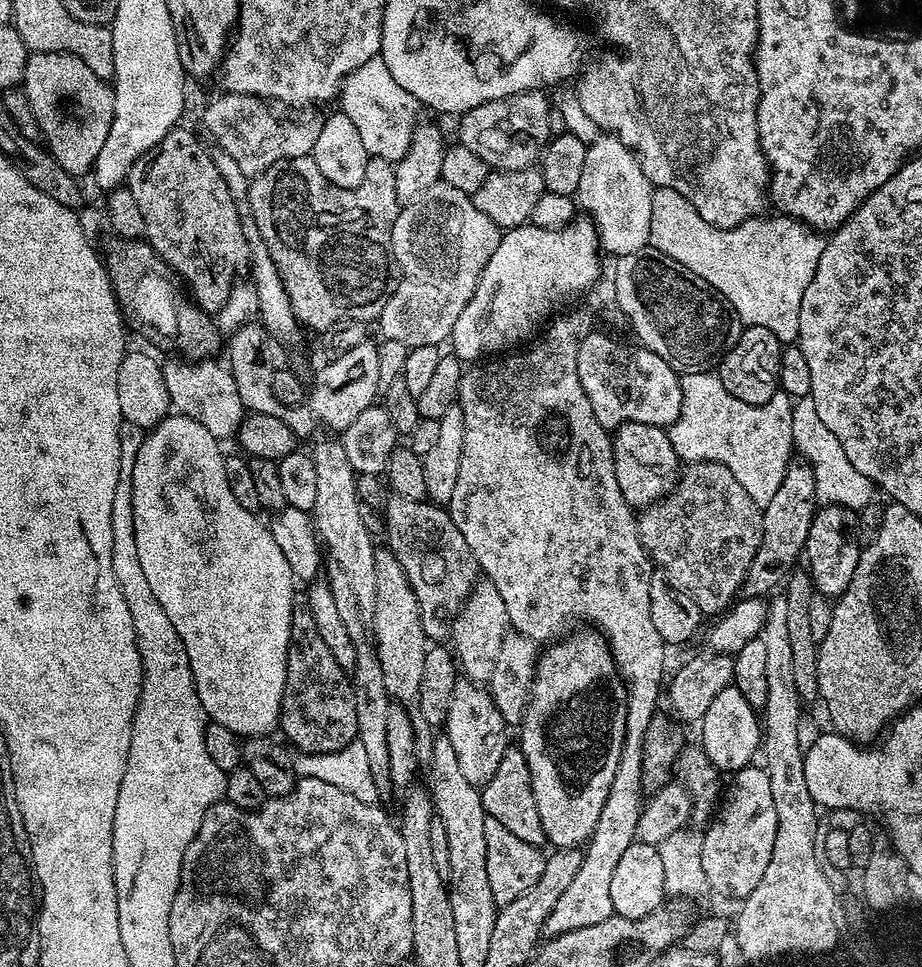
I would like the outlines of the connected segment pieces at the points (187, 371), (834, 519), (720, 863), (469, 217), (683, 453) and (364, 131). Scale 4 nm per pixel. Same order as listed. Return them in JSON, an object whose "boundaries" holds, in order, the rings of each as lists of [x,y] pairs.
{"boundaries":[[[[182,358],[172,359],[176,360],[168,362],[166,360],[161,365],[169,405],[179,415],[201,423],[217,439],[231,439],[237,429],[240,428],[240,424],[246,415],[232,373],[223,363],[216,364],[216,360],[212,358],[202,361],[189,361]]],[[[826,504],[817,507],[810,522],[808,537],[804,543],[803,555],[808,556],[807,575],[812,577],[812,587],[821,596],[841,596],[854,578],[862,545],[858,539],[858,516],[851,508]]],[[[742,766],[729,780],[715,813],[716,821],[703,833],[702,868],[709,889],[743,898],[766,874],[766,862],[770,862],[770,850],[774,850],[774,836],[778,834],[778,814],[774,811],[767,768]]],[[[443,182],[430,186],[430,190],[419,196],[414,204],[403,205],[392,232],[392,259],[400,268],[400,280],[378,319],[379,335],[385,340],[402,342],[408,349],[431,344],[443,345],[443,340],[445,343],[451,337],[458,314],[462,314],[470,298],[474,298],[482,270],[486,270],[490,254],[498,250],[501,235],[499,226],[486,218],[478,206],[474,206],[469,193],[454,190],[454,186]]],[[[715,371],[686,372],[680,376],[682,410],[666,431],[684,462],[709,460],[726,466],[754,502],[765,508],[774,499],[794,456],[791,434],[793,397],[776,391],[766,402],[751,404],[734,398]]],[[[379,58],[358,66],[349,76],[345,76],[338,97],[339,111],[345,112],[358,126],[358,135],[362,138],[362,146],[366,146],[369,157],[398,162],[410,150],[412,135],[416,133],[418,121],[416,115],[422,112],[422,105],[413,96],[406,94],[394,78],[390,78],[390,70],[386,70],[386,62]]]]}

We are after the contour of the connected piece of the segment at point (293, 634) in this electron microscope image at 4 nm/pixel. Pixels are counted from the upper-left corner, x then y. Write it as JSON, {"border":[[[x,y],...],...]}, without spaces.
{"border":[[[296,606],[292,610],[286,686],[278,728],[281,733],[284,731],[283,739],[297,753],[330,754],[342,750],[342,746],[358,737],[358,710],[354,710],[354,690],[349,673],[338,666],[334,654],[330,654],[330,646],[322,642],[314,614],[310,614],[306,606]]]}

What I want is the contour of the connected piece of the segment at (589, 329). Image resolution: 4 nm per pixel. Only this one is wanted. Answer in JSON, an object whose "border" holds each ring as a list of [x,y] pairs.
{"border":[[[565,311],[563,314],[557,315],[554,322],[549,323],[547,327],[543,329],[542,335],[539,337],[539,339],[537,339],[531,346],[528,346],[533,346],[533,348],[525,347],[523,350],[516,350],[513,351],[511,354],[504,354],[501,355],[499,358],[489,359],[492,360],[489,362],[489,364],[484,364],[485,362],[477,363],[475,366],[469,367],[472,368],[469,370],[469,372],[467,369],[467,371],[465,371],[463,375],[461,375],[458,406],[460,407],[460,409],[462,410],[462,414],[464,415],[464,429],[466,430],[466,434],[462,438],[462,463],[460,463],[460,467],[458,469],[458,483],[455,484],[454,494],[450,494],[450,498],[448,499],[446,505],[448,513],[450,514],[450,518],[454,522],[454,526],[458,526],[458,530],[462,533],[462,538],[466,538],[466,546],[470,546],[472,557],[476,559],[479,571],[483,573],[486,579],[488,579],[488,581],[490,581],[493,586],[495,586],[495,588],[498,590],[498,594],[502,594],[502,602],[506,602],[506,614],[508,615],[508,623],[513,629],[515,629],[517,633],[519,633],[519,635],[525,636],[527,640],[533,642],[539,642],[539,640],[544,640],[543,642],[555,642],[565,635],[566,629],[564,629],[564,627],[566,627],[567,624],[575,618],[575,616],[589,616],[589,618],[597,624],[593,625],[595,625],[595,627],[599,629],[604,639],[608,641],[608,647],[612,649],[612,655],[616,658],[616,663],[618,665],[619,671],[626,677],[626,684],[628,687],[626,692],[626,695],[628,697],[628,713],[626,714],[626,738],[624,739],[622,758],[618,762],[618,774],[614,776],[614,782],[610,786],[610,794],[606,794],[606,806],[604,807],[605,813],[603,816],[601,816],[600,821],[598,821],[598,823],[596,824],[596,828],[592,831],[592,839],[588,841],[586,847],[583,849],[584,861],[582,862],[582,866],[578,870],[578,874],[574,874],[574,882],[570,882],[570,887],[567,888],[565,893],[562,894],[562,898],[558,898],[557,905],[555,905],[554,910],[550,912],[550,918],[548,918],[544,923],[543,935],[548,938],[562,936],[567,932],[574,930],[582,930],[586,926],[594,926],[598,922],[602,922],[606,918],[610,918],[614,915],[612,911],[612,903],[610,902],[610,882],[614,878],[614,869],[618,867],[618,862],[619,860],[621,860],[622,854],[625,853],[626,846],[635,844],[638,840],[636,827],[638,826],[640,810],[646,803],[646,789],[644,786],[644,781],[642,780],[642,754],[644,753],[644,735],[646,734],[646,730],[650,726],[650,722],[652,721],[653,716],[657,715],[658,708],[656,708],[656,699],[658,699],[659,696],[661,699],[662,696],[662,686],[660,690],[660,683],[662,683],[663,680],[665,683],[666,680],[666,672],[664,676],[664,651],[666,651],[666,645],[664,639],[662,639],[662,637],[658,634],[658,629],[654,627],[654,618],[650,618],[650,578],[652,577],[654,571],[654,565],[648,558],[648,551],[644,549],[644,547],[642,546],[642,542],[640,541],[640,526],[638,523],[637,513],[631,508],[630,505],[628,505],[628,503],[626,502],[626,498],[622,498],[622,490],[618,490],[618,478],[614,474],[612,436],[610,435],[609,429],[603,428],[602,425],[598,422],[598,418],[594,418],[594,410],[590,410],[590,398],[586,398],[586,390],[582,390],[582,382],[580,379],[578,379],[578,346],[582,346],[582,338],[586,338],[594,331],[592,316],[588,312],[567,312],[568,311]]]}

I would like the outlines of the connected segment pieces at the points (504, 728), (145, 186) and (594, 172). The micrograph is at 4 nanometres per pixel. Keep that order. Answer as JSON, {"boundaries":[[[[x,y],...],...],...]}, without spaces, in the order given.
{"boundaries":[[[[457,679],[446,725],[446,735],[454,745],[462,775],[477,786],[488,784],[490,778],[494,778],[494,772],[510,746],[510,725],[502,718],[498,706],[494,706],[491,691],[484,689],[483,692],[480,688],[483,687],[475,680]]],[[[184,127],[170,129],[150,151],[133,162],[126,186],[134,194],[134,202],[138,202],[138,210],[142,210],[144,236],[156,255],[183,281],[197,306],[209,314],[216,314],[227,302],[231,288],[241,275],[239,272],[249,267],[248,239],[244,237],[244,221],[238,202],[230,194],[226,182],[222,182],[222,174],[218,174],[218,166],[212,161],[212,152],[204,149],[199,138]]],[[[600,134],[596,141],[588,144],[582,179],[578,181],[574,199],[581,209],[584,207],[589,212],[585,213],[596,225],[605,253],[613,252],[613,257],[619,258],[649,247],[653,187],[642,170],[639,158],[616,136]]]]}

